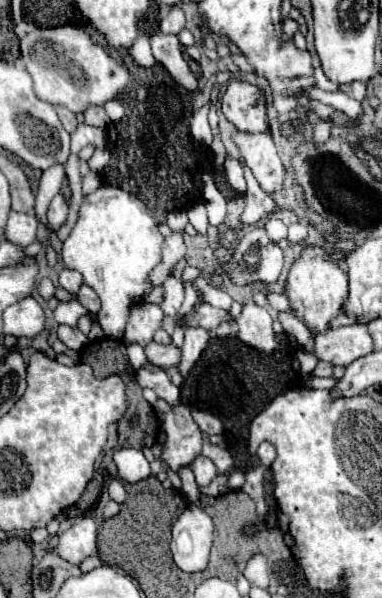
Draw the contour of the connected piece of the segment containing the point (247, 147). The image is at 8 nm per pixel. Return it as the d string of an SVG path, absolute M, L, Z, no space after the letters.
M233 129L233 141L241 151L243 161L253 171L255 179L267 193L277 193L283 187L285 169L269 133L243 133Z

